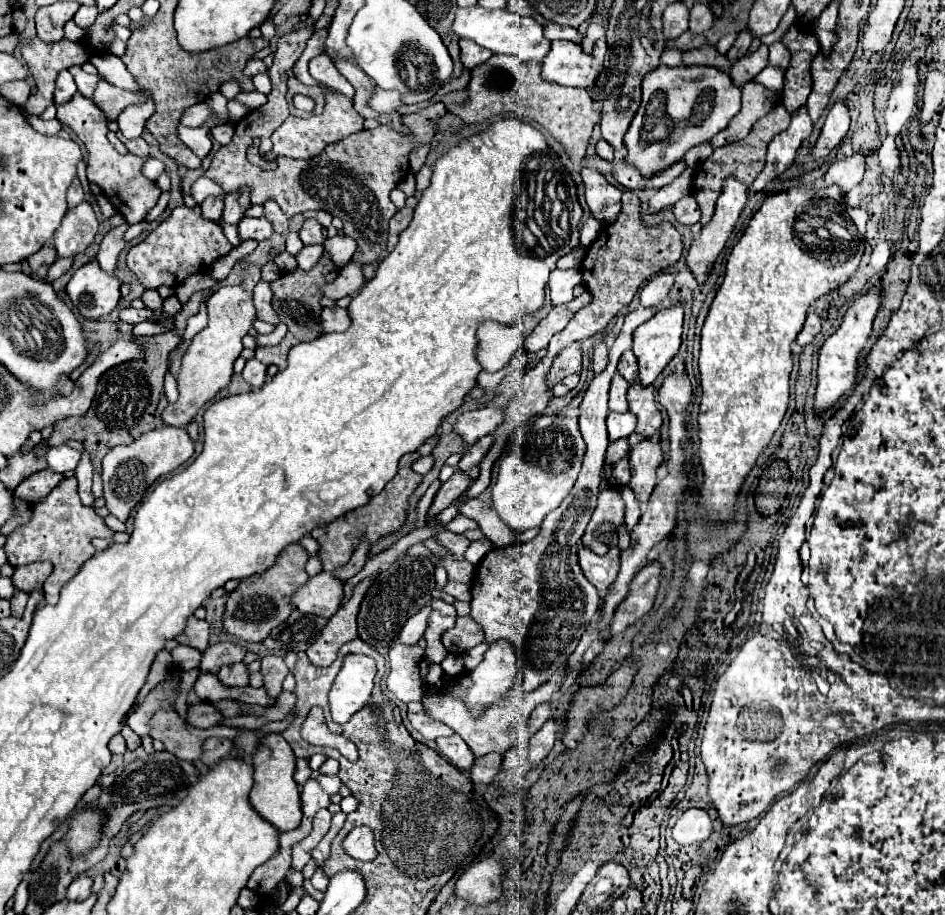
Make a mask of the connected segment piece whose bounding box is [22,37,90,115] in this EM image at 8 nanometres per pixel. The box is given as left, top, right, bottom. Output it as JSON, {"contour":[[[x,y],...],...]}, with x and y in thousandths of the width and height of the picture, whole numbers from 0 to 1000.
{"contour":[[[40,40],[30,43],[30,45],[23,49],[23,62],[25,62],[25,67],[28,67],[28,71],[30,71],[36,89],[38,89],[38,102],[34,102],[34,104],[30,106],[30,110],[28,110],[28,119],[32,121],[32,126],[44,126],[44,121],[47,121],[51,115],[57,113],[57,108],[55,108],[55,104],[57,104],[57,89],[59,89],[59,84],[61,84],[61,80],[63,80],[66,75],[72,75],[72,73],[76,73],[76,71],[89,71],[89,69],[95,64],[95,60],[93,60],[93,56],[89,54],[89,49],[76,47],[76,45],[72,45],[72,43],[57,45],[57,47],[49,47],[49,45],[40,43]]]}

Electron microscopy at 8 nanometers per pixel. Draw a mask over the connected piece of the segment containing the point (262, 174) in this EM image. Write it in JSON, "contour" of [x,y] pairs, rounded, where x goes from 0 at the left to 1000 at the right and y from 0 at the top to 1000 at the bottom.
{"contour":[[[332,27],[322,30],[317,34],[303,36],[294,43],[294,54],[290,58],[290,69],[284,75],[288,102],[284,104],[284,113],[277,115],[271,121],[265,121],[258,130],[250,134],[248,150],[241,158],[233,161],[231,167],[224,174],[222,185],[216,189],[216,193],[229,198],[239,211],[254,209],[258,202],[267,207],[267,222],[277,224],[281,217],[290,217],[305,237],[311,237],[313,233],[326,231],[326,228],[343,228],[351,233],[353,237],[360,237],[364,242],[364,255],[368,259],[375,259],[379,266],[379,272],[375,277],[375,287],[381,292],[396,287],[411,266],[411,242],[421,233],[419,224],[413,220],[413,209],[423,200],[423,196],[430,193],[432,183],[432,167],[436,158],[440,156],[455,156],[459,150],[459,132],[461,128],[468,128],[472,123],[470,113],[453,115],[451,119],[428,126],[425,132],[432,137],[432,141],[438,145],[438,150],[425,150],[423,145],[402,137],[398,141],[385,141],[381,145],[368,148],[356,156],[349,156],[337,172],[326,176],[313,176],[305,172],[294,172],[294,183],[290,187],[277,187],[275,183],[267,180],[260,174],[260,163],[267,156],[269,150],[284,154],[286,148],[298,137],[298,132],[307,126],[305,113],[303,113],[303,89],[305,78],[311,73],[311,69],[317,64],[324,45],[330,40]]]}

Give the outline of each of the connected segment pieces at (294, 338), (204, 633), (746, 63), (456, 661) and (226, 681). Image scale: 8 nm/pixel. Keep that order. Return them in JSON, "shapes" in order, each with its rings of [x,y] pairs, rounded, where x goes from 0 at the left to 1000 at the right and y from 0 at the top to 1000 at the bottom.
{"shapes":[[[[343,277],[341,283],[328,296],[311,294],[311,296],[301,298],[296,305],[292,305],[292,307],[286,309],[286,316],[290,320],[288,336],[294,342],[296,351],[303,353],[305,364],[303,364],[303,368],[298,370],[296,377],[271,381],[271,392],[273,395],[277,395],[279,399],[292,399],[296,405],[301,405],[303,403],[303,388],[305,388],[307,379],[311,379],[311,377],[315,377],[320,373],[330,373],[330,370],[334,370],[334,368],[341,366],[341,355],[339,355],[339,340],[341,340],[339,327],[341,327],[341,322],[339,322],[337,314],[345,311],[347,307],[353,307],[356,301],[358,301],[356,296],[358,296],[358,292],[353,290],[351,281],[347,277]]],[[[199,674],[199,685],[195,685],[193,696],[186,696],[186,701],[216,711],[220,707],[220,681],[216,677]]],[[[804,49],[802,56],[798,56],[796,60],[781,64],[775,71],[775,75],[772,75],[770,82],[772,82],[772,86],[775,86],[775,91],[779,95],[785,95],[792,89],[796,89],[811,71],[813,71],[813,51],[811,49]]],[[[472,716],[472,720],[466,725],[470,736],[476,740],[483,740],[487,733],[491,733],[491,722],[487,716]]],[[[250,725],[250,727],[243,727],[243,729],[235,729],[233,736],[231,736],[231,742],[235,749],[241,749],[241,751],[258,751],[262,749],[262,731],[258,725]]]]}

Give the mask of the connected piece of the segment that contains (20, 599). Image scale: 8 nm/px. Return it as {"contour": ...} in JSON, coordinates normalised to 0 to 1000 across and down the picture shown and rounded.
{"contour":[[[21,646],[15,648],[15,652],[11,655],[11,659],[13,659],[13,672],[15,674],[23,674],[25,663],[28,663],[28,657],[30,657],[30,650],[28,648],[21,648]]]}

